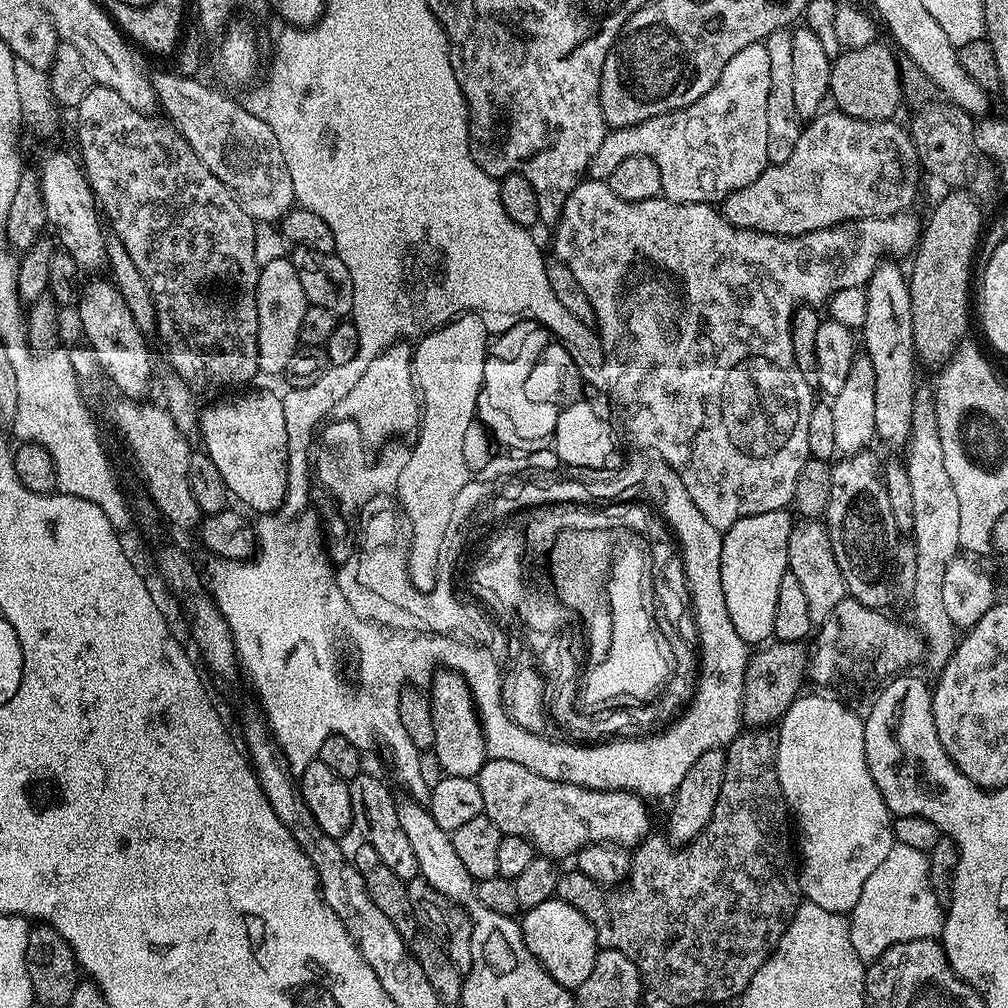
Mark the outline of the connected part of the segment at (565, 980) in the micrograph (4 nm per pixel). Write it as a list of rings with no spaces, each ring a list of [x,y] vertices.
[[[555,898],[527,909],[523,916],[519,926],[524,931],[524,941],[530,954],[534,954],[554,982],[569,990],[579,989],[580,984],[590,978],[590,970],[594,970],[594,958],[598,951],[594,926],[590,926],[590,922],[574,910],[574,906]]]

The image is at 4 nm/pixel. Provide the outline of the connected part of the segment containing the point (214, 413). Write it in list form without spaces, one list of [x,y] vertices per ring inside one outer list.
[[[248,392],[232,394],[229,400],[220,400],[208,409],[199,413],[199,439],[204,439],[203,451],[218,466],[218,474],[222,474],[222,482],[226,482],[229,493],[236,496],[256,514],[275,512],[284,501],[288,489],[288,435],[286,434],[286,414],[284,402],[279,395],[272,392]]]

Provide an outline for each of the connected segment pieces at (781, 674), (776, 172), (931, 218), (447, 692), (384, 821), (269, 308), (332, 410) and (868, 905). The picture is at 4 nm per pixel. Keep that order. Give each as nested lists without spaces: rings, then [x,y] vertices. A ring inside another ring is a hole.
[[[801,641],[769,643],[761,647],[760,652],[748,661],[748,669],[744,675],[744,693],[742,694],[742,720],[745,725],[752,728],[763,728],[775,725],[786,714],[786,710],[792,705],[796,697],[801,695],[803,684],[806,684],[806,665],[808,662],[809,649]]]
[[[839,110],[821,111],[803,125],[794,154],[781,164],[769,164],[750,186],[734,190],[722,202],[725,220],[736,228],[749,228],[775,236],[801,236],[847,220],[875,216],[897,216],[911,209],[920,188],[922,169],[916,156],[912,133],[890,120],[859,120]]]
[[[948,192],[925,219],[920,242],[914,249],[912,272],[907,273],[911,290],[911,329],[914,330],[917,359],[924,365],[943,365],[967,337],[970,318],[972,259],[982,244],[980,208],[968,192]]]
[[[436,670],[432,673],[430,683],[430,703],[434,718],[434,751],[443,775],[458,778],[476,777],[482,770],[486,753],[484,732],[480,729],[480,717],[472,699],[470,686],[457,672]]]
[[[368,770],[361,771],[359,776],[354,777],[348,789],[352,803],[352,826],[357,833],[360,831],[359,839],[374,846],[374,850],[378,850],[378,855],[382,857],[382,862],[386,862],[386,866],[394,870],[398,878],[407,882],[421,875],[418,870],[418,858],[410,847],[410,838],[406,838],[406,833],[402,831],[402,822],[398,822],[397,797],[392,797],[391,790],[378,777],[371,776]]]
[[[291,259],[272,260],[260,270],[256,283],[256,306],[258,308],[258,366],[263,375],[279,377],[290,362],[290,354],[300,347],[302,318],[306,314],[309,302],[302,294],[302,285],[298,282],[298,273]]]
[[[392,338],[388,344],[384,344],[379,352],[364,364],[360,379],[356,380],[352,388],[344,393],[339,400],[327,407],[324,415],[324,424],[330,420],[340,420],[344,416],[354,416],[360,424],[362,434],[368,442],[384,442],[398,430],[406,430],[414,422],[416,412],[416,392],[410,390],[408,380],[408,348],[396,348],[396,338]]]
[[[893,846],[866,878],[849,919],[851,942],[860,960],[872,963],[898,942],[935,939],[943,933],[944,906],[929,882],[929,855],[910,846]]]

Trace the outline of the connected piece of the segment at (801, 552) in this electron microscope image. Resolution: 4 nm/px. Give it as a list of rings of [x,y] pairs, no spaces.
[[[796,518],[790,530],[790,546],[788,547],[788,571],[798,578],[810,609],[813,625],[823,624],[826,618],[842,602],[848,591],[842,578],[842,570],[838,570],[838,558],[834,558],[834,546],[830,542],[827,523],[820,518]]]

